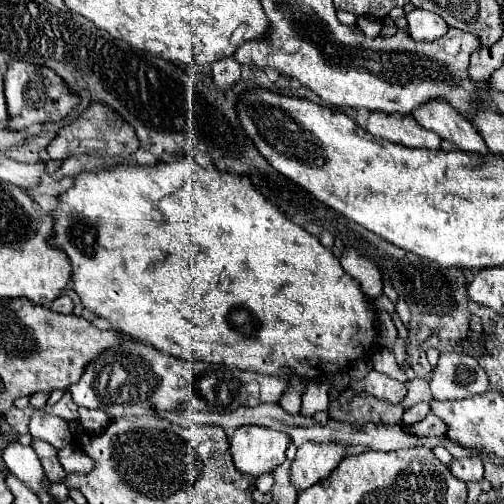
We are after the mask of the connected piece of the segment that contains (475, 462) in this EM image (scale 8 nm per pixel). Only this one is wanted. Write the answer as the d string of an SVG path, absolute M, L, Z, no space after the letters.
M455 459L449 465L449 471L461 481L481 481L483 479L483 461L481 459Z

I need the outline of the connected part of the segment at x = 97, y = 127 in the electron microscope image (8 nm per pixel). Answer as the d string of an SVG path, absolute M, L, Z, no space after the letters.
M91 103L75 121L61 127L47 145L47 153L51 159L67 159L79 153L95 157L127 157L137 149L139 141L133 127L103 103Z

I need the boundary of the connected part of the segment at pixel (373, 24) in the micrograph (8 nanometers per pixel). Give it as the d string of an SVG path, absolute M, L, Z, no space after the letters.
M359 17L357 19L357 25L361 27L361 31L367 35L367 37L377 37L379 31L381 31L381 23L379 21L373 21L369 17Z

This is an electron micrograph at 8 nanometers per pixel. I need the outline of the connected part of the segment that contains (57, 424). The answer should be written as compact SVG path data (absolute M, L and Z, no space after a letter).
M35 411L29 423L29 431L33 439L41 439L51 443L57 449L63 449L67 445L71 445L71 433L69 433L69 425L55 415L47 415L45 411Z

